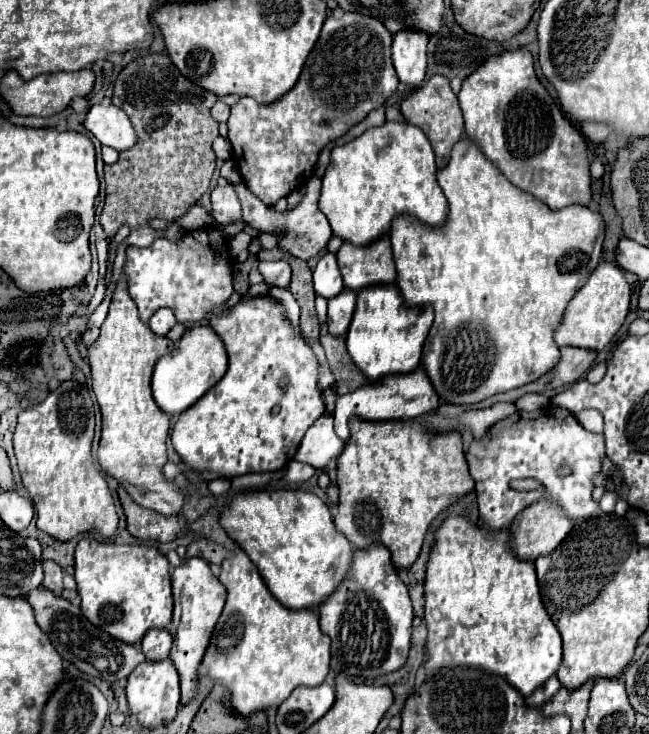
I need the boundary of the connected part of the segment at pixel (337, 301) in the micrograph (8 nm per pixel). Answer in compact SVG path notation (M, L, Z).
M344 288L338 298L328 300L328 330L332 336L342 336L354 316L356 308L356 294L350 294L350 290Z

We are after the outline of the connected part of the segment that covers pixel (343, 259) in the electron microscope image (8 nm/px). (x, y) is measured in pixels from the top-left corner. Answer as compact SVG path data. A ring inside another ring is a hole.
M388 234L370 246L354 246L350 242L344 242L336 256L344 286L354 292L366 286L392 284L396 278Z

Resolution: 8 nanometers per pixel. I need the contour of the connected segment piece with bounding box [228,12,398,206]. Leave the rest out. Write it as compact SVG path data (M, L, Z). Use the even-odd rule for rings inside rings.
M344 12L342 16L330 16L326 18L320 38L314 44L312 52L308 54L302 74L296 86L288 92L288 96L284 94L282 98L270 104L258 104L254 98L244 96L232 106L228 118L230 128L228 140L232 142L234 148L232 158L238 164L244 184L266 206L276 204L280 198L286 198L292 190L304 186L306 180L312 176L320 150L326 144L332 144L338 138L342 138L352 126L362 122L370 110L380 108L384 100L394 94L398 86L398 76L392 66L390 46L392 46L392 34L376 18L354 12Z

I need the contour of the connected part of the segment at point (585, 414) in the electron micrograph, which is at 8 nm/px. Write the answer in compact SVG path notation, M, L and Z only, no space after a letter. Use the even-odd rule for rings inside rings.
M582 410L576 414L576 420L582 424L582 428L586 428L588 432L594 434L602 434L604 422L602 422L602 414L596 410Z

